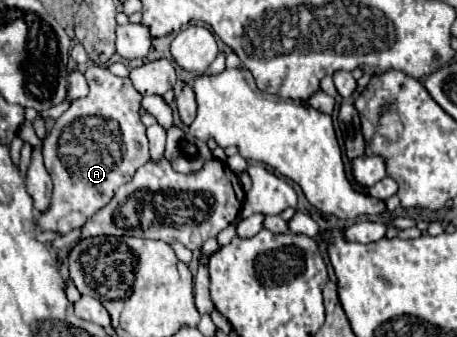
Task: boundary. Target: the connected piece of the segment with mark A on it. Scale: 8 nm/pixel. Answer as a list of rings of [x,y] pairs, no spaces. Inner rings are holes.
[[[91,65],[85,71],[89,83],[89,95],[73,101],[69,111],[65,111],[55,123],[53,129],[43,139],[43,163],[53,179],[53,207],[39,217],[41,231],[59,231],[69,233],[71,229],[83,227],[85,221],[101,211],[115,195],[115,191],[129,183],[135,171],[149,161],[149,143],[145,135],[145,125],[139,119],[141,93],[131,85],[129,77],[117,77],[107,67]]]

